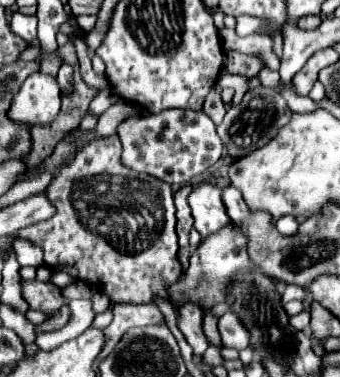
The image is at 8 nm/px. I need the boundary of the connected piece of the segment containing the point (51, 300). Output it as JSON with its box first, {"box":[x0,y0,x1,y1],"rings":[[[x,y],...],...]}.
{"box":[21,281,65,315],"rings":[[[21,281],[21,295],[29,303],[31,309],[45,311],[47,315],[53,315],[59,307],[63,307],[65,299],[57,285],[53,283],[41,283],[41,281]]]}

